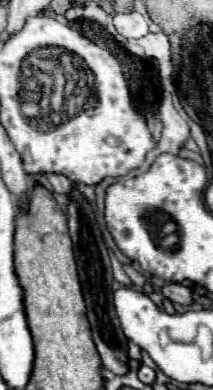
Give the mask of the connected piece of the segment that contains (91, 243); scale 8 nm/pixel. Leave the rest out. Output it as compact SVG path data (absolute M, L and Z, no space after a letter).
M74 190L68 196L70 204L68 204L68 228L70 228L70 238L74 242L74 256L76 256L76 264L78 264L78 274L80 274L80 282L82 282L82 292L84 292L84 300L86 300L86 308L88 308L88 322L92 328L92 338L94 344L98 348L98 354L102 358L102 364L112 372L112 374L126 374L128 368L128 338L122 334L118 316L114 312L114 302L112 302L112 268L110 268L110 258L106 252L106 244L100 236L96 218L94 218L94 210L92 204L88 204L78 190Z

